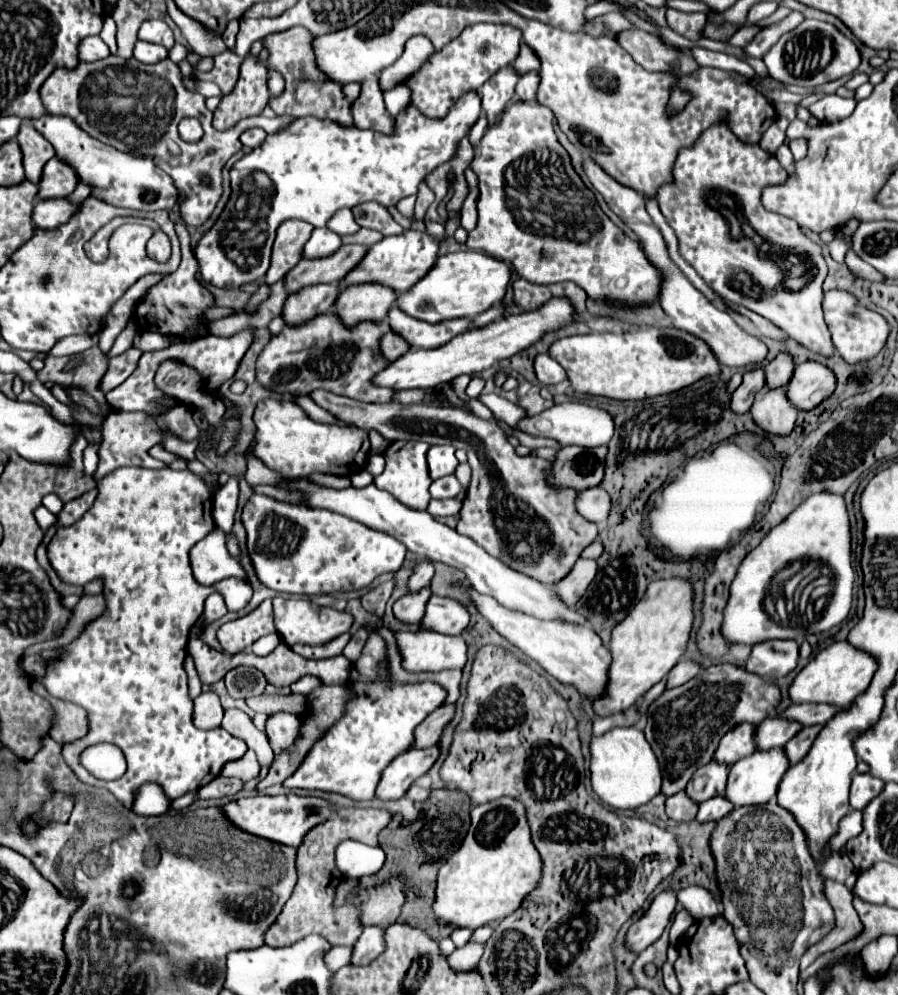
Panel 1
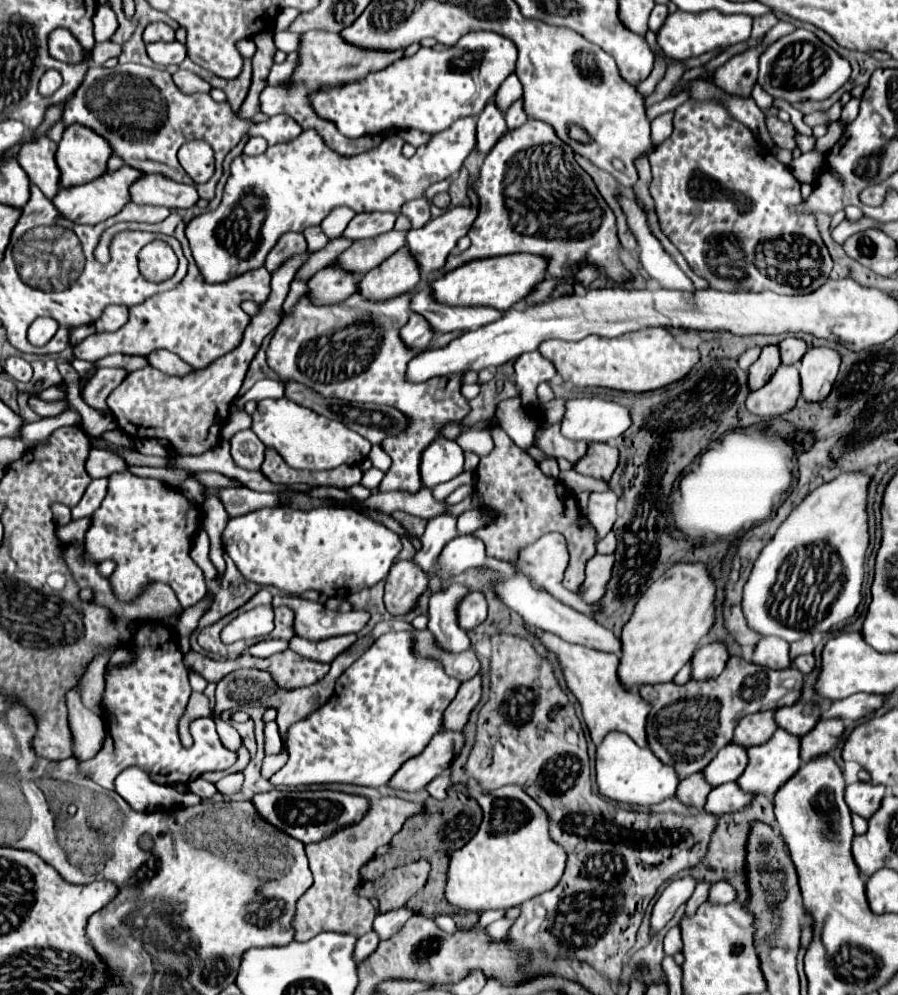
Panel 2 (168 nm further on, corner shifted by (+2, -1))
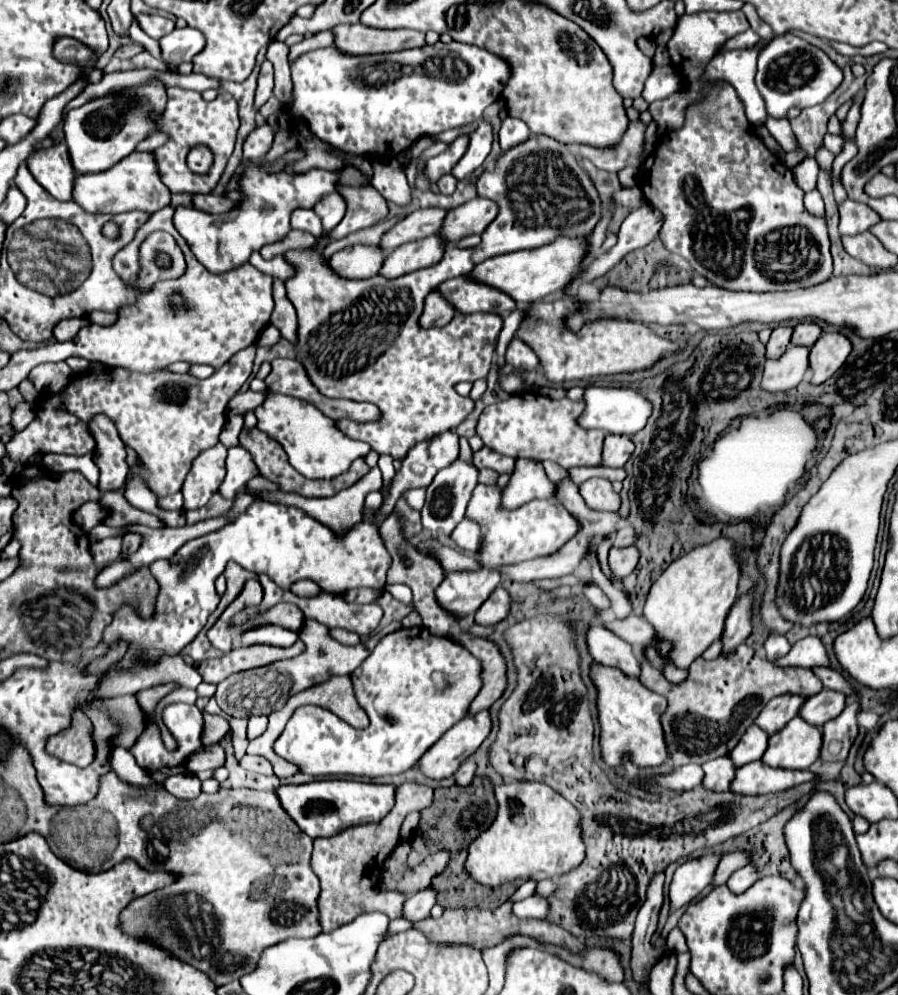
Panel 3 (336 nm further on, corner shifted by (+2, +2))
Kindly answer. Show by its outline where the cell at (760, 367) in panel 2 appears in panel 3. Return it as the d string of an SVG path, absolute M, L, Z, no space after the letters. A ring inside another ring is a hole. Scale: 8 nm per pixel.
M778 326L774 328L768 344L766 344L766 356L768 358L774 358L774 356L780 356L788 344L790 344L790 338L792 338L792 328L790 326Z

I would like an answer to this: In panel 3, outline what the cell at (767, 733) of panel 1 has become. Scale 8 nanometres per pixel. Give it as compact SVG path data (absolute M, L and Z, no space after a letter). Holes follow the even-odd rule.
M822 690L806 700L802 706L802 718L808 724L824 726L828 720L840 716L840 712L846 708L846 694L834 692L834 690Z

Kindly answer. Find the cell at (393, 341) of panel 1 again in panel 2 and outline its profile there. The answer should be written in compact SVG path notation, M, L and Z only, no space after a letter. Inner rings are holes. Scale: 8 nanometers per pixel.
M410 315L410 321L400 329L400 339L408 349L424 351L434 337L434 331L430 331L430 325L420 315Z

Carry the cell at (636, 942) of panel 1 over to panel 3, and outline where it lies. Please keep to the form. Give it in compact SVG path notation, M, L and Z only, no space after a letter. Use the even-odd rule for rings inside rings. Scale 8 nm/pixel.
M706 854L702 858L686 860L676 868L670 884L670 902L674 908L692 902L706 886L710 886L720 858L722 854Z

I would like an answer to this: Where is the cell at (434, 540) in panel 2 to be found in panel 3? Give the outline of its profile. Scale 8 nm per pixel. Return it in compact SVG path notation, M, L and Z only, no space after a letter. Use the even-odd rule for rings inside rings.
M460 458L454 460L454 464L440 470L434 476L432 484L428 486L426 502L424 502L424 508L420 510L422 526L428 528L432 532L432 536L452 534L456 524L462 522L464 516L466 516L466 506L470 502L470 496L472 496L472 490L476 488L476 484L478 484L478 468L474 464L470 464L470 462L460 460Z

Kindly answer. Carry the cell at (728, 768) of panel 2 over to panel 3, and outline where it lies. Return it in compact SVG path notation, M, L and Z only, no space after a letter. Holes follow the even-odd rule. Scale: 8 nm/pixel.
M750 726L746 734L742 736L742 740L738 742L738 746L734 748L734 752L730 754L734 756L734 764L738 764L740 768L742 764L748 764L750 760L760 760L766 748L768 748L768 734L758 726Z

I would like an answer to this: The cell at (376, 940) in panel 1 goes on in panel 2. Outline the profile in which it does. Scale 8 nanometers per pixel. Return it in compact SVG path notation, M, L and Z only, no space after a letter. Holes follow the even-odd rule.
M400 907L400 909L396 909L396 911L388 911L388 913L376 915L376 919L374 919L374 931L378 933L380 941L386 941L386 939L390 939L410 917L412 917L412 911L406 909L406 907Z

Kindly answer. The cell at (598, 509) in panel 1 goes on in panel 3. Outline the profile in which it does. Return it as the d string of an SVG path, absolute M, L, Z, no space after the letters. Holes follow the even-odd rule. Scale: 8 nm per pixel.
M606 540L606 544L598 544L598 546L596 547L597 558L605 576L613 584L621 583L621 581L618 581L614 578L614 575L612 574L608 565L608 552L610 550L610 546L612 546L612 544L610 544L610 540Z

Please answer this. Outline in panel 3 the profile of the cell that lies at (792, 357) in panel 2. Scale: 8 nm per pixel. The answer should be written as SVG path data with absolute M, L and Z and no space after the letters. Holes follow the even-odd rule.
M802 322L794 328L792 344L802 344L802 346L812 346L822 334L822 328L816 322Z

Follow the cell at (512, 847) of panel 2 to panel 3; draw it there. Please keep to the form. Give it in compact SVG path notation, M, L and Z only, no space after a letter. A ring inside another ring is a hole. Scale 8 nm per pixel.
M508 782L496 786L498 816L468 848L466 870L486 886L516 878L558 878L580 866L586 856L580 812L556 790L540 782Z

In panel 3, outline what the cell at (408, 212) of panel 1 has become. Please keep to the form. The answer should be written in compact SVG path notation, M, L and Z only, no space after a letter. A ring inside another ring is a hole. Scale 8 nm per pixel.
M480 120L476 132L470 136L470 144L468 144L466 154L454 166L452 174L458 180L468 178L476 168L482 166L482 162L490 154L490 146L492 146L492 126L488 122L484 122L484 120Z

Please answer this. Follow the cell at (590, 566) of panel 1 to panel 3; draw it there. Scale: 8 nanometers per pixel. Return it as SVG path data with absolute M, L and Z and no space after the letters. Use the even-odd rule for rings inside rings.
M628 546L628 548L610 548L610 568L612 572L618 576L618 578L624 578L626 574L630 574L638 560L640 560L640 554L638 554L638 548L634 546Z

